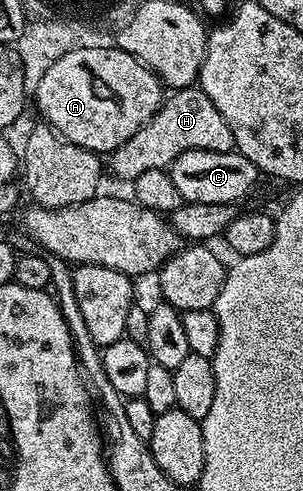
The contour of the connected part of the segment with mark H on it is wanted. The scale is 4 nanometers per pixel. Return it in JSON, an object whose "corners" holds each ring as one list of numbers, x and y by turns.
{"corners":[[191,87,171,92,152,115,152,119,148,119,148,123,144,123,144,127,140,127,140,131,136,131,132,139,109,154,108,169,116,176,123,177,126,183,132,183,137,177,144,175,144,171,166,169,184,151,197,149,217,153,235,152,232,131,228,131,224,115,216,111,216,103,212,103,212,99,208,99,208,95,200,87]]}

